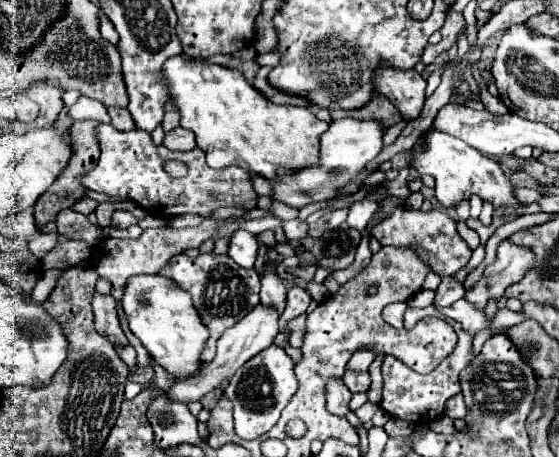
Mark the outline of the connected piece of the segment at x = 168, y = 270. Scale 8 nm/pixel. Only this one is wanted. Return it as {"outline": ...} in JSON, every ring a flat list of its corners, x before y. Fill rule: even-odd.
{"outline":[[208,253,208,255,198,255,198,257,188,257,188,255,176,255,172,257,160,271,162,277,168,277,172,281,176,281,182,289,186,289,192,299,194,299,194,307,198,309,204,325,210,329,210,339,206,343,206,349,202,353,202,361,210,363,216,355,216,341,218,337,228,329,234,327,246,313,250,313,250,309,254,309,254,305,260,303,260,277,254,269,242,269,238,267,228,255,216,255,216,253]]}

